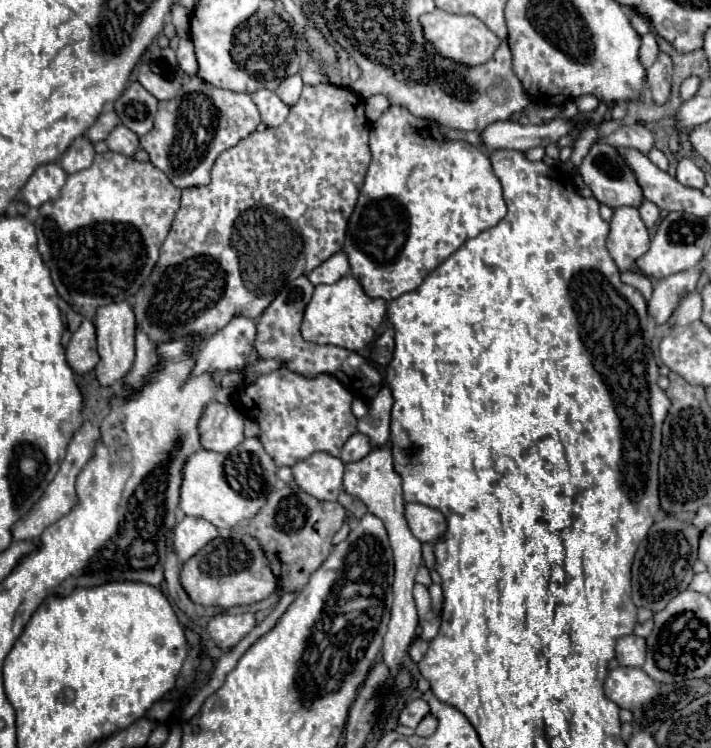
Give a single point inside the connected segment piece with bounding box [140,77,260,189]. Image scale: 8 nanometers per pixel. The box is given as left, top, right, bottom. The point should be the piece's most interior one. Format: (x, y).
(190, 131)

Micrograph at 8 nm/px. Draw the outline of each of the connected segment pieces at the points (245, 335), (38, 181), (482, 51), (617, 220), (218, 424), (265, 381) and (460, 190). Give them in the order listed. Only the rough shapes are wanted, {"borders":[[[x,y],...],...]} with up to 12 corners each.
{"borders":[[[234,317],[202,343],[192,375],[242,371],[256,323]],[[40,165],[22,189],[32,207],[56,199],[68,173]],[[422,15],[426,41],[466,67],[486,63],[502,39],[474,15]],[[616,207],[606,247],[618,269],[638,271],[650,235],[636,207]],[[208,403],[198,431],[204,449],[230,453],[244,439],[234,405]],[[286,367],[240,395],[278,467],[340,455],[352,393]],[[372,123],[344,253],[392,301],[506,215],[480,147]]]}

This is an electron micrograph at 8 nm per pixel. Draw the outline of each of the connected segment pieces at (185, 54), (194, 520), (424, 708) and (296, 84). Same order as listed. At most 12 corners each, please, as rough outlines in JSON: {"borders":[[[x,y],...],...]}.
{"borders":[[[188,37],[180,39],[178,63],[188,75],[196,75],[198,63]],[[198,517],[174,525],[174,549],[182,563],[218,535]],[[414,699],[402,709],[398,723],[414,729],[428,711]],[[300,75],[286,77],[276,95],[294,105],[302,93]]]}

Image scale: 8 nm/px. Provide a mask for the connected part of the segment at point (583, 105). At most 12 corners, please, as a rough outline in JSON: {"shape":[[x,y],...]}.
{"shape":[[582,95],[576,105],[582,113],[596,109],[598,99],[594,95]]}

